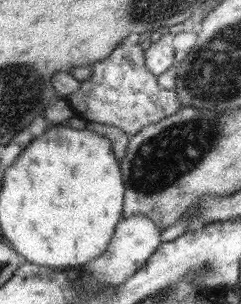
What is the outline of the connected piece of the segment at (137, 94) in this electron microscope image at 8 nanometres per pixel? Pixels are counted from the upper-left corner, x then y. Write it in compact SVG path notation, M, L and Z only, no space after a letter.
M135 32L128 34L104 60L90 64L90 76L80 81L80 88L65 99L74 116L86 122L112 125L128 136L134 136L142 127L160 122L181 107L176 92L158 88L156 76L142 60L142 47L137 43L138 38Z

